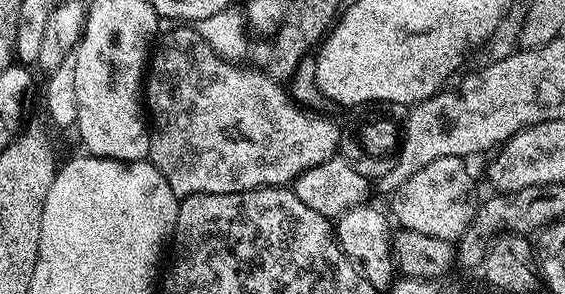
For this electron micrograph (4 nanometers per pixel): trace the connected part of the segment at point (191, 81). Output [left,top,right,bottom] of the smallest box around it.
[144,25,343,197]

